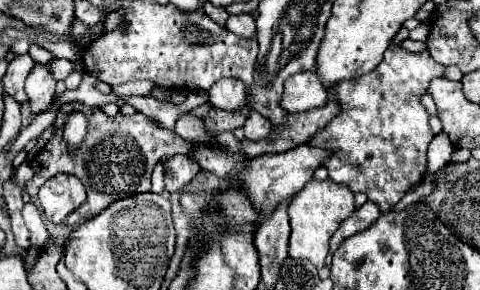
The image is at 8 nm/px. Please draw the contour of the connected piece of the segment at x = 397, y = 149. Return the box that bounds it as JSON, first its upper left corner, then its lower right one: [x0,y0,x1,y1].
[309,46,445,212]

